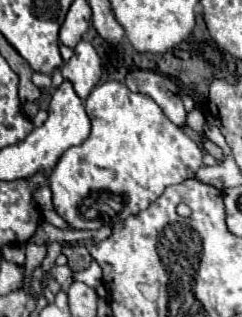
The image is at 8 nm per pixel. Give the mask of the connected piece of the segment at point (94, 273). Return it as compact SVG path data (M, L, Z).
M93 261L89 269L81 271L81 273L73 273L73 279L75 281L83 281L85 285L101 285L101 267Z

